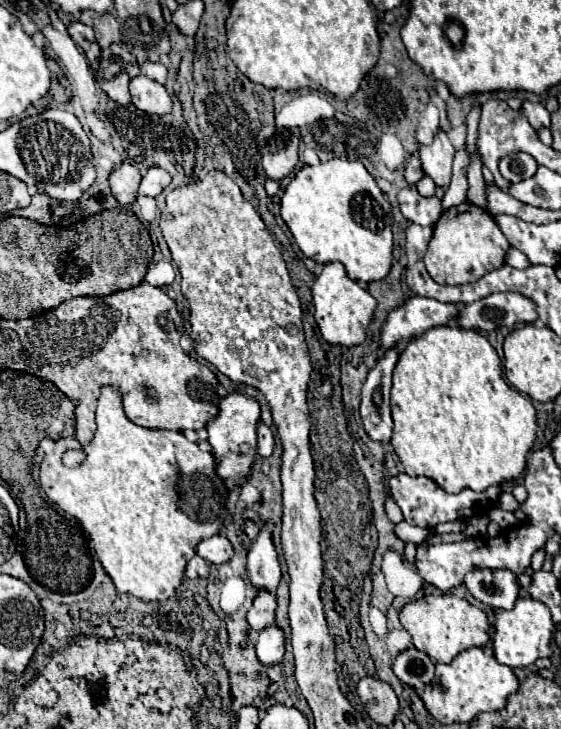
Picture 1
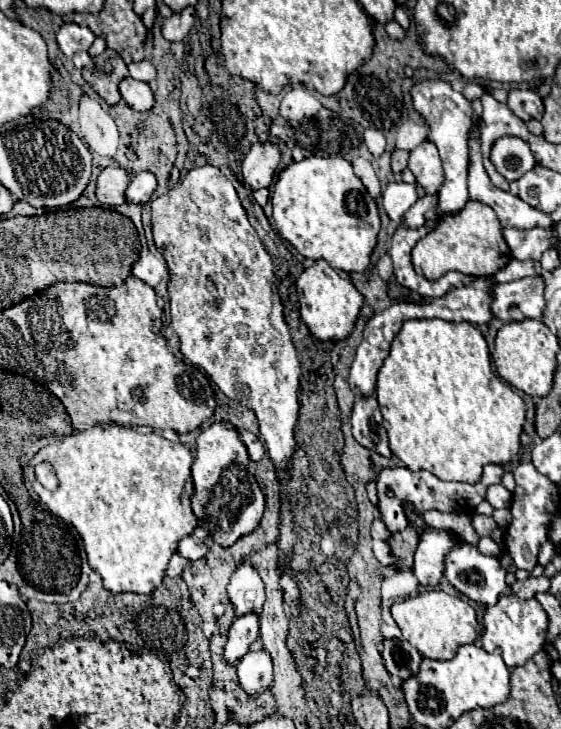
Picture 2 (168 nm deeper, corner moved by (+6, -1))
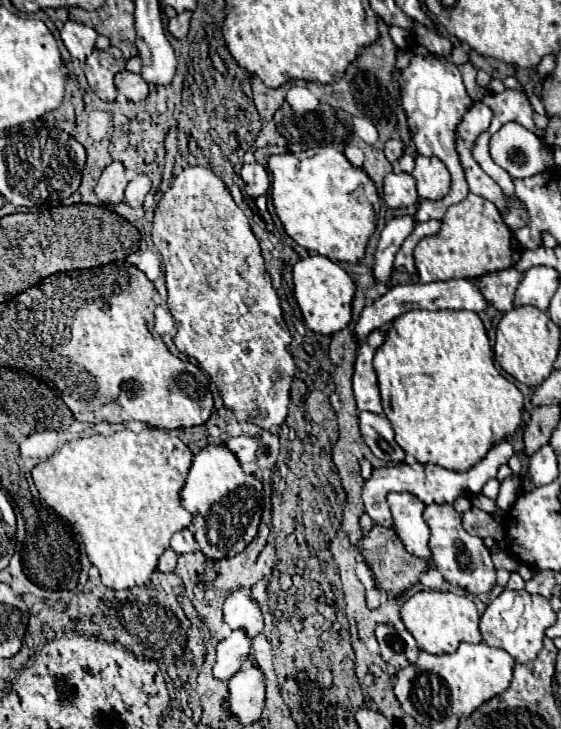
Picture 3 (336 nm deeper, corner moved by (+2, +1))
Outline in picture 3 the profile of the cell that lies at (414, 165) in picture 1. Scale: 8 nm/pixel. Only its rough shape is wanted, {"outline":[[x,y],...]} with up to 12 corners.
{"outline":[[397,138],[385,142],[385,156],[395,162],[403,154],[403,144]]}

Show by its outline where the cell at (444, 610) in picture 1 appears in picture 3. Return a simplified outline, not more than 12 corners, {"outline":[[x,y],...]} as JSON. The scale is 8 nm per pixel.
{"outline":[[421,590],[401,606],[417,648],[481,642],[473,600]]}

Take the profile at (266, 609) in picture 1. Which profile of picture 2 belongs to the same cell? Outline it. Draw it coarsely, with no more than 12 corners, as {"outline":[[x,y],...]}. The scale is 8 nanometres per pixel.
{"outline":[[239,616],[229,628],[225,660],[237,664],[259,638],[259,616]]}

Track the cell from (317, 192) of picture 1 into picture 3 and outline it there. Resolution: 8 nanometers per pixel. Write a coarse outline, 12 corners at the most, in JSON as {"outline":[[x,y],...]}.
{"outline":[[315,146],[269,156],[271,200],[299,246],[357,262],[379,196]]}

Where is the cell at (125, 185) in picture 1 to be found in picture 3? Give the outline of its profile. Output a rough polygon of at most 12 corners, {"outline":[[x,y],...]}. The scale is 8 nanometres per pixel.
{"outline":[[111,162],[95,194],[105,206],[123,202],[127,186],[121,162]]}

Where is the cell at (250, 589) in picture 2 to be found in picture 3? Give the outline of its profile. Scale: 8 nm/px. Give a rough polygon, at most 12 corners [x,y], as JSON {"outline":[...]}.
{"outline":[[247,588],[225,600],[223,620],[255,638],[263,614]]}

